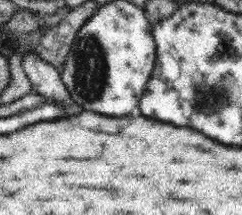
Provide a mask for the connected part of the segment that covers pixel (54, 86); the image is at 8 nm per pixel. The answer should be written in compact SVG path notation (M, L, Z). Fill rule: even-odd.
M34 51L26 52L21 63L36 93L55 101L55 105L64 103L68 107L74 104L55 66L41 60Z

